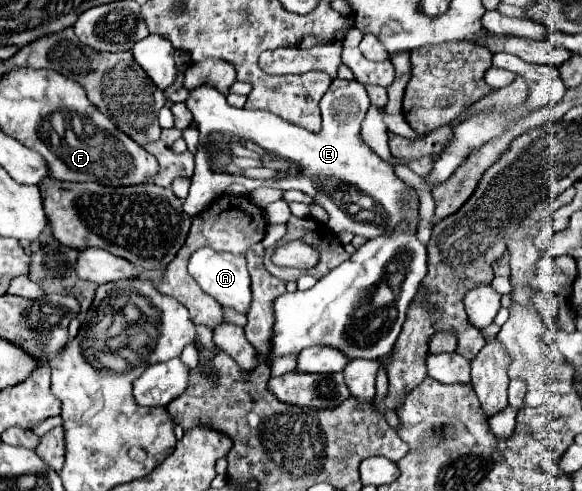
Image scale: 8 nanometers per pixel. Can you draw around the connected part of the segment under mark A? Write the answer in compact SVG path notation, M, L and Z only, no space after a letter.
M203 246L203 248L195 250L193 256L189 258L187 270L189 270L191 278L201 286L201 290L207 292L209 296L213 296L219 304L235 308L237 312L243 312L243 314L247 312L249 300L251 300L251 280L249 280L249 272L247 272L243 256L231 258L229 254L221 254L209 246Z

